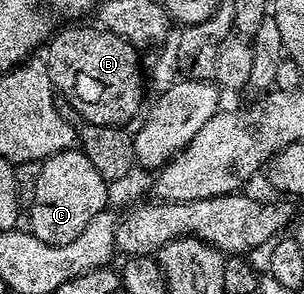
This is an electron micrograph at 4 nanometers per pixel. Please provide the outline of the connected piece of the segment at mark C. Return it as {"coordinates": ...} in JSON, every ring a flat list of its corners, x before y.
{"coordinates":[[81,149,65,150,47,158,36,176,36,196,29,206,32,226,29,233,36,235,44,244,59,246,68,244,88,228,88,224,104,209,107,209,106,190,108,183,92,168,92,160]]}

